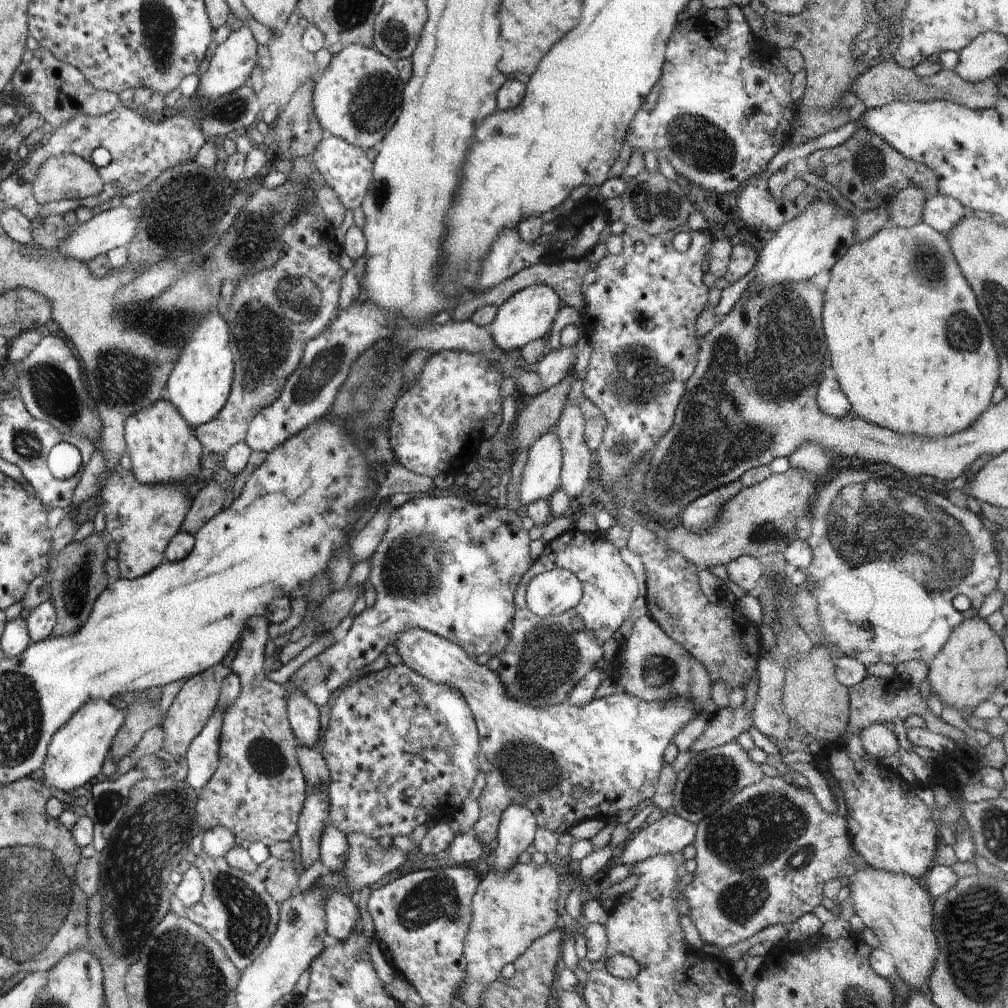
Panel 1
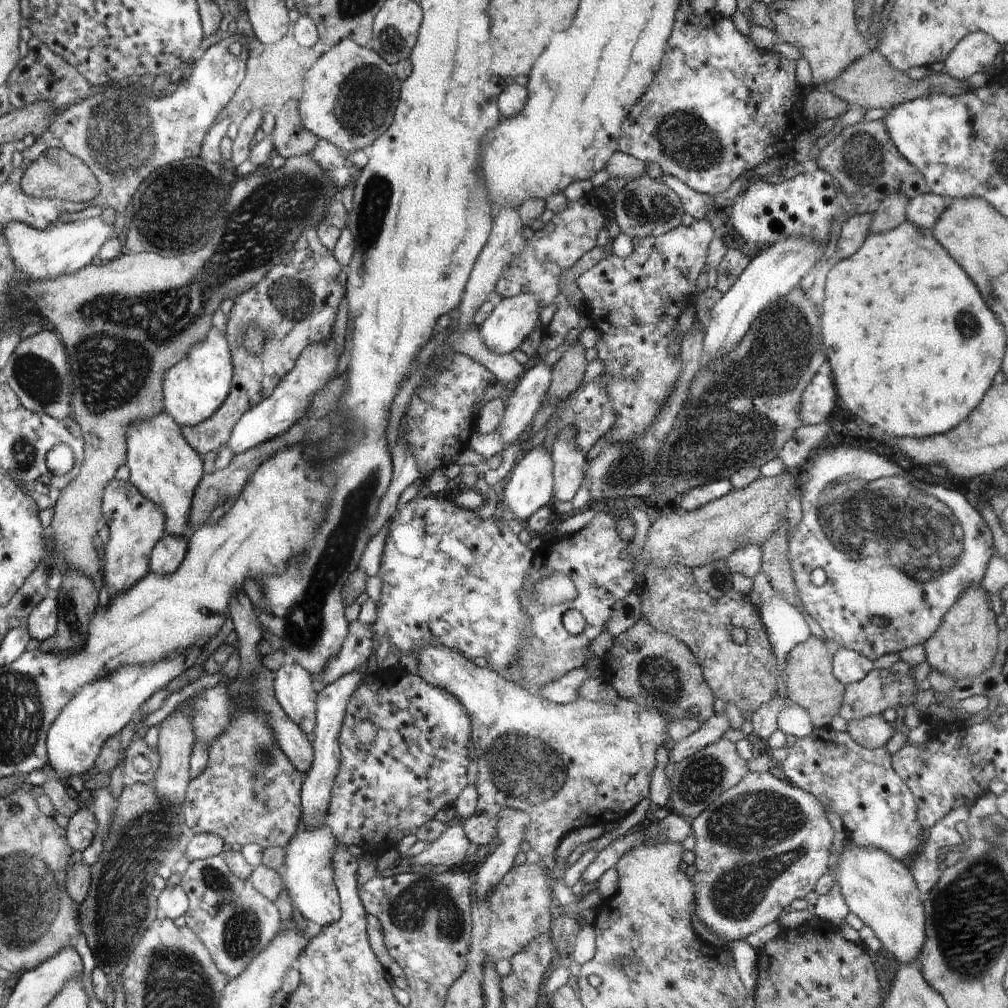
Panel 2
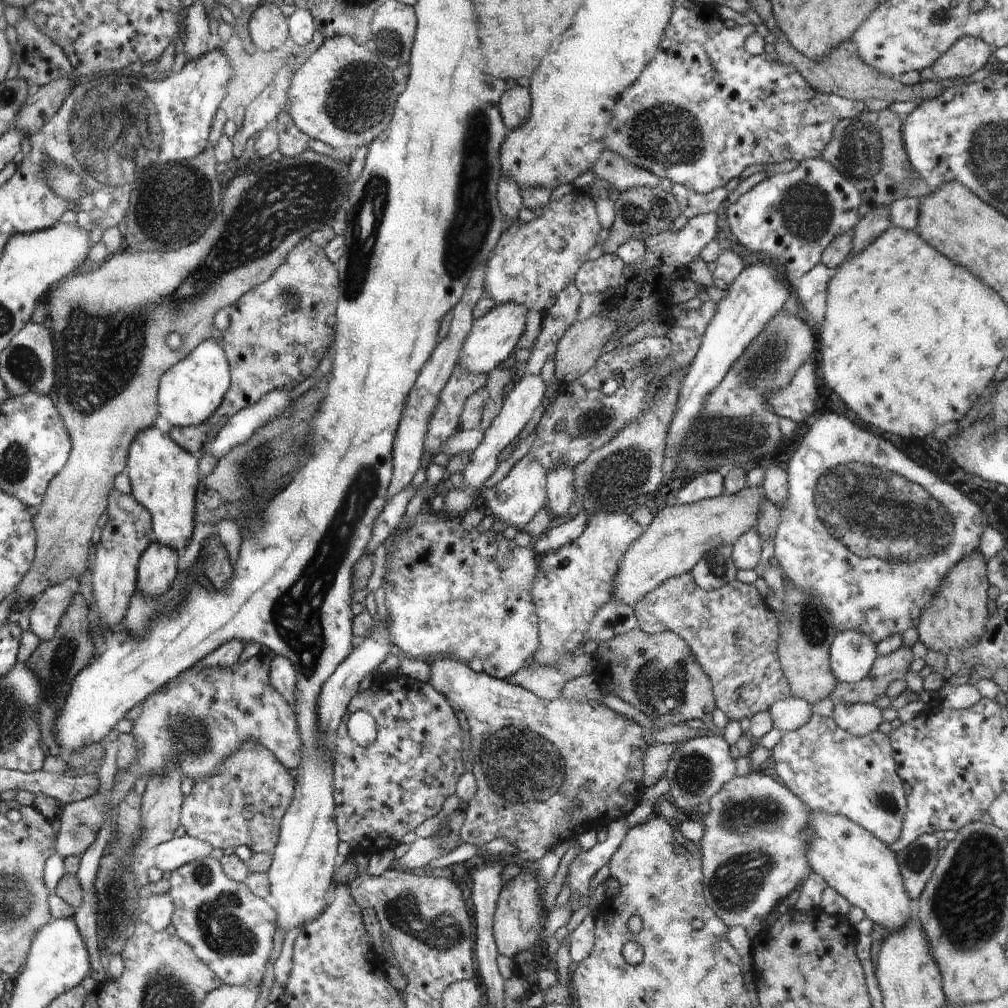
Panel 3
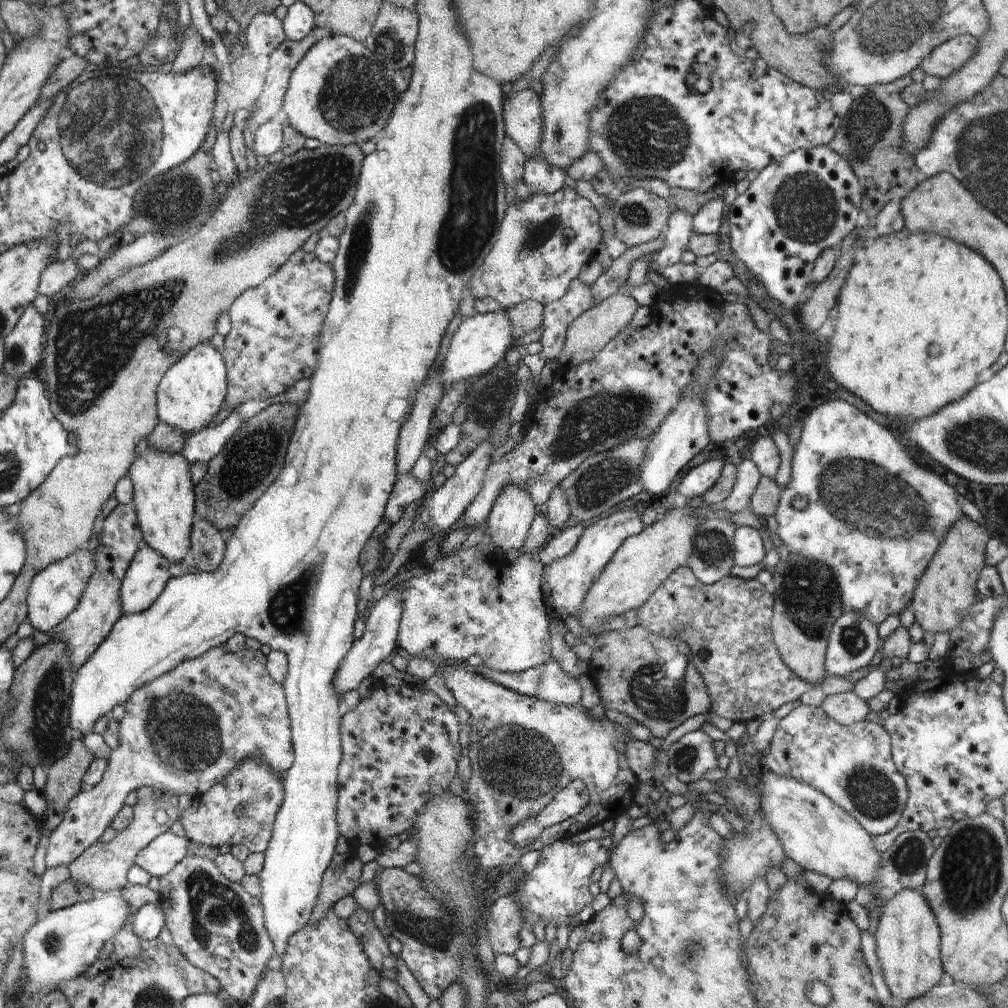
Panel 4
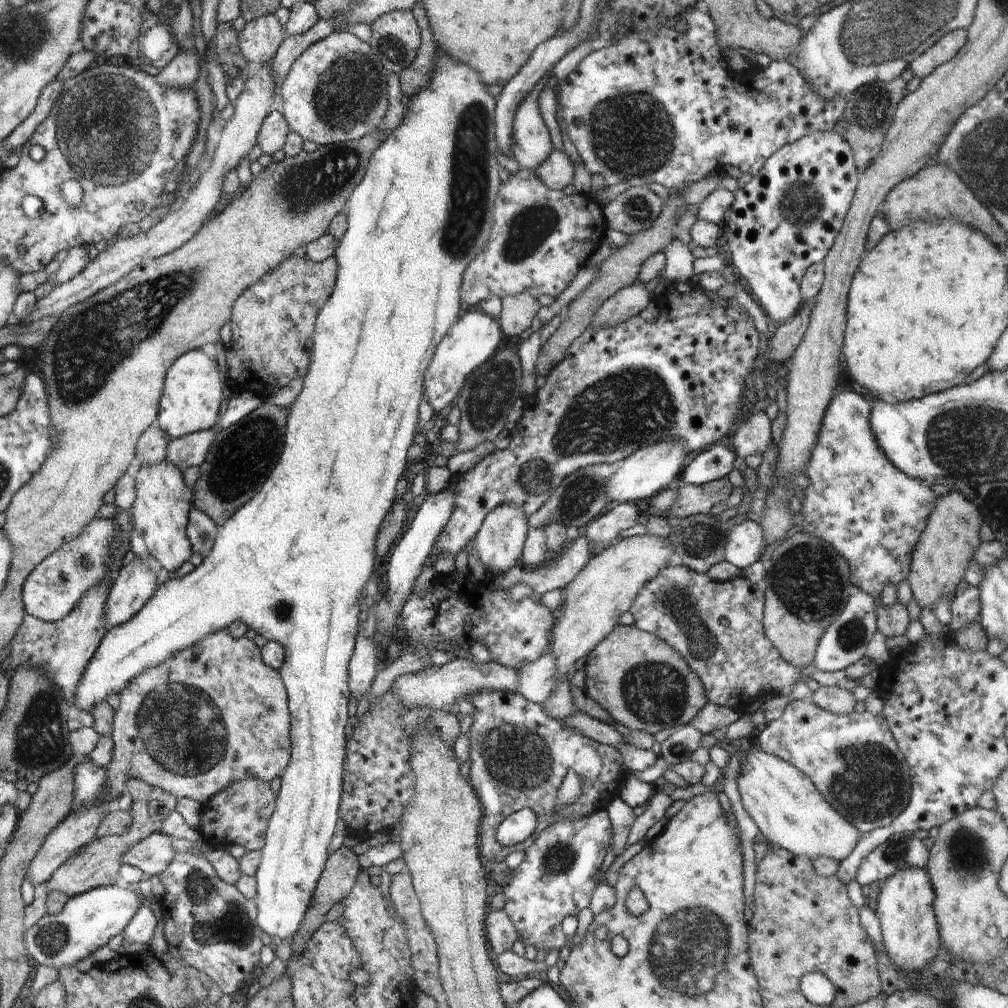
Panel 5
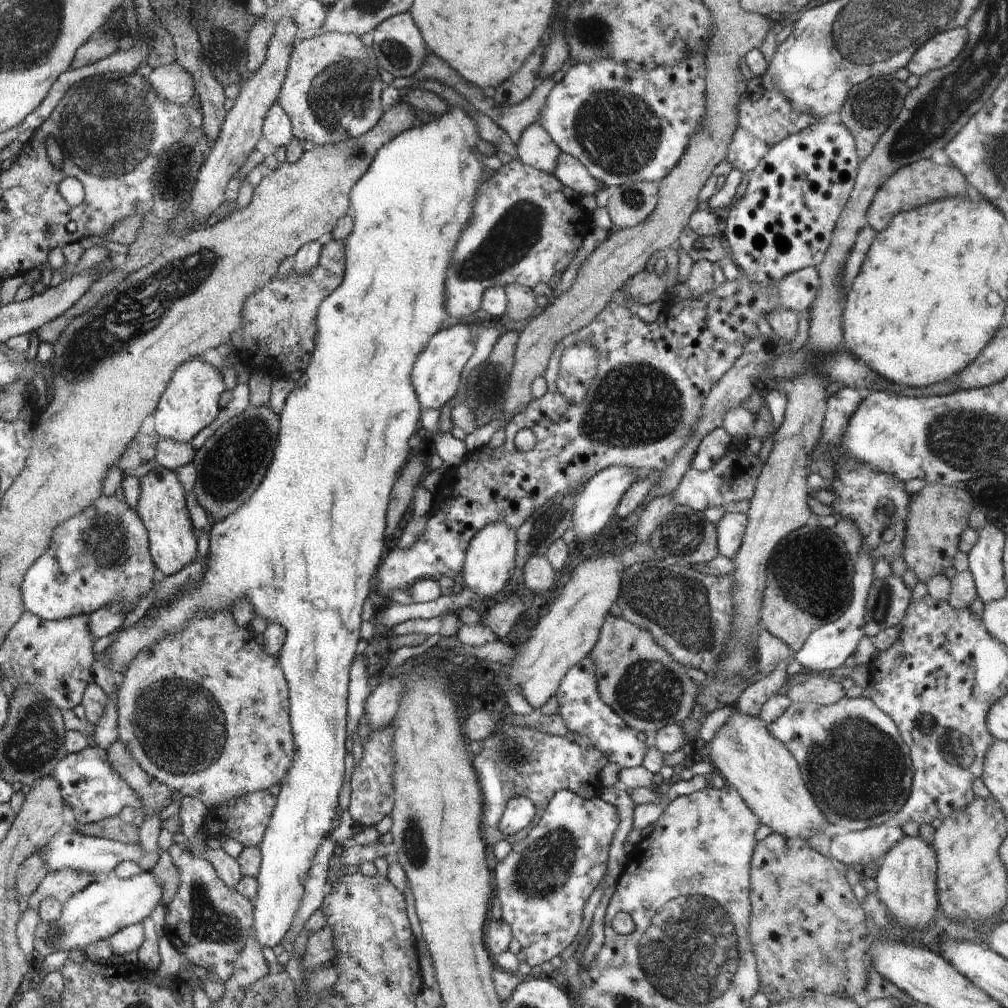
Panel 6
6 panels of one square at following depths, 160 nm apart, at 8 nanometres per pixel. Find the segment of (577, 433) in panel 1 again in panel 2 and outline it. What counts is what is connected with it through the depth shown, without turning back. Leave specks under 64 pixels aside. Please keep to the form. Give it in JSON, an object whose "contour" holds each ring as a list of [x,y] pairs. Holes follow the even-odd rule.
{"contour":[[[574,427],[563,428],[551,446],[553,460],[553,496],[562,502],[572,500],[588,468],[588,459],[575,440]]]}

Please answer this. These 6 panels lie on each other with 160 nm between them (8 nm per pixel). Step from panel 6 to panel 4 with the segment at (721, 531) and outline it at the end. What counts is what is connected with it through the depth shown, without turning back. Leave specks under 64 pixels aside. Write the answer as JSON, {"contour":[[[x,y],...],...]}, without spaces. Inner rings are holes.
{"contour":[[[740,526],[736,529],[733,548],[733,564],[741,567],[762,563],[766,556],[760,532],[749,526]]]}

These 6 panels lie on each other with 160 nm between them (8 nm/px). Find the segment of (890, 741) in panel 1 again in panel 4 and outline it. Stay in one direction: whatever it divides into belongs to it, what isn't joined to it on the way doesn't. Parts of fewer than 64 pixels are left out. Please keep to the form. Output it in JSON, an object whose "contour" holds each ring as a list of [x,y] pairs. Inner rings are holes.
{"contour":[[[854,691],[826,696],[821,707],[832,720],[838,721],[844,726],[863,721],[866,714],[871,711],[868,703],[862,700]]]}

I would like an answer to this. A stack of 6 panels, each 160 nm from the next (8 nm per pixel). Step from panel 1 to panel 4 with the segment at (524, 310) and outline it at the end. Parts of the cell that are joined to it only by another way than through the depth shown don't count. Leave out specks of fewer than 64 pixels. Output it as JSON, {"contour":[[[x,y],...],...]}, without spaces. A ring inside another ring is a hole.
{"contour":[[[500,309],[493,313],[477,312],[467,320],[461,320],[440,366],[445,378],[444,390],[456,382],[469,380],[492,370],[505,358],[507,350],[512,348],[512,339],[512,325],[506,310]]]}

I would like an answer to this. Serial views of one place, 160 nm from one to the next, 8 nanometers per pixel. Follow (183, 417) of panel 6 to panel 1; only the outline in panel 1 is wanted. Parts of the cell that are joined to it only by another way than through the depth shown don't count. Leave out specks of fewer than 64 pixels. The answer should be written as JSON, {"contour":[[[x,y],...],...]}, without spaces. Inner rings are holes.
{"contour":[[[215,308],[210,310],[208,316],[202,318],[201,323],[194,324],[193,335],[190,336],[189,343],[185,348],[186,352],[181,352],[182,360],[180,360],[178,368],[174,368],[174,372],[170,372],[170,388],[166,388],[166,390],[168,390],[170,404],[178,410],[178,413],[185,418],[189,425],[198,428],[213,420],[226,405],[233,382],[234,364],[229,346],[228,326],[223,316]]]}

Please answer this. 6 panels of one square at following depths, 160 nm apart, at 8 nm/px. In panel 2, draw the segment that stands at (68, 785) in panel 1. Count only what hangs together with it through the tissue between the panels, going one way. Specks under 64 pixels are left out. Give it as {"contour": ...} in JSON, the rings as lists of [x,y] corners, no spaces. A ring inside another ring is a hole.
{"contour":[[[196,646],[188,649],[185,653],[180,653],[173,659],[166,659],[153,665],[125,666],[118,669],[115,673],[105,679],[84,685],[74,696],[70,702],[62,709],[60,715],[54,720],[53,726],[48,732],[48,757],[49,765],[55,772],[56,780],[66,780],[70,776],[78,776],[84,774],[97,764],[100,759],[102,744],[105,744],[114,736],[118,730],[122,730],[124,726],[132,720],[132,714],[142,706],[142,702],[146,702],[154,692],[158,692],[160,688],[164,688],[168,682],[172,682],[174,678],[178,678],[182,672],[188,670],[195,665],[195,660],[202,651],[202,648]]]}

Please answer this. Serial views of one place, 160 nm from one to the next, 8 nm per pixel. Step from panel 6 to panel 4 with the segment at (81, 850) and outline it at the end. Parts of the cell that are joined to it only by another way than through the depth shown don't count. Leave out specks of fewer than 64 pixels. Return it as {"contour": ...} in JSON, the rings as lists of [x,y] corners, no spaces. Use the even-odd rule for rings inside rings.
{"contour":[[[171,830],[157,836],[136,856],[135,864],[141,866],[151,876],[160,878],[168,874],[186,856],[190,840],[178,836]]]}

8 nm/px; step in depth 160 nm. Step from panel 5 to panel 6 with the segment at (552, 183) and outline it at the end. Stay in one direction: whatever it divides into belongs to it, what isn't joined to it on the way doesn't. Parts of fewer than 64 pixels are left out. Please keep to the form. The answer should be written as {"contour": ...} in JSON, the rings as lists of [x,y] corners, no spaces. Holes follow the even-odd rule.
{"contour":[[[561,152],[558,158],[553,176],[558,178],[563,187],[571,188],[579,197],[595,195],[596,191],[602,188],[602,184],[590,175],[586,166],[583,166],[574,156],[564,152]]]}

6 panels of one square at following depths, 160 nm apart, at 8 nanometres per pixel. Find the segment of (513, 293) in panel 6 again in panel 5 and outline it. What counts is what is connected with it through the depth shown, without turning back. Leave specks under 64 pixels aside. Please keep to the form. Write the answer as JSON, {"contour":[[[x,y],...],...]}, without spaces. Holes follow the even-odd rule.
{"contour":[[[522,292],[515,296],[506,296],[501,299],[501,314],[498,322],[504,335],[525,336],[538,313],[541,305],[538,299],[530,296],[528,292]]]}

